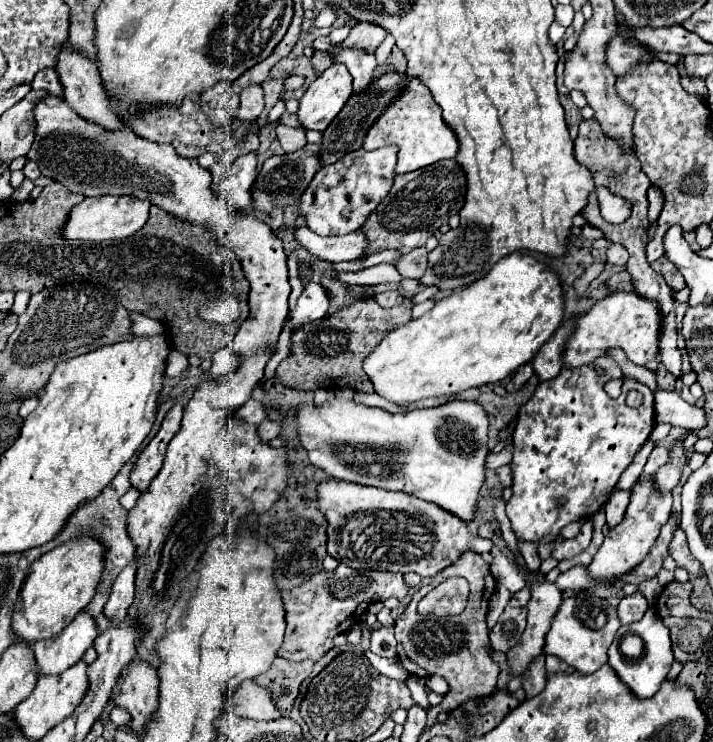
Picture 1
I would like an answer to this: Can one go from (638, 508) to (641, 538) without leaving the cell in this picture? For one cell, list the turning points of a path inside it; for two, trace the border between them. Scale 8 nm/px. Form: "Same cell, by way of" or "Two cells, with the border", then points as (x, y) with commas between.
Same cell, by way of (634, 513), (641, 531)

